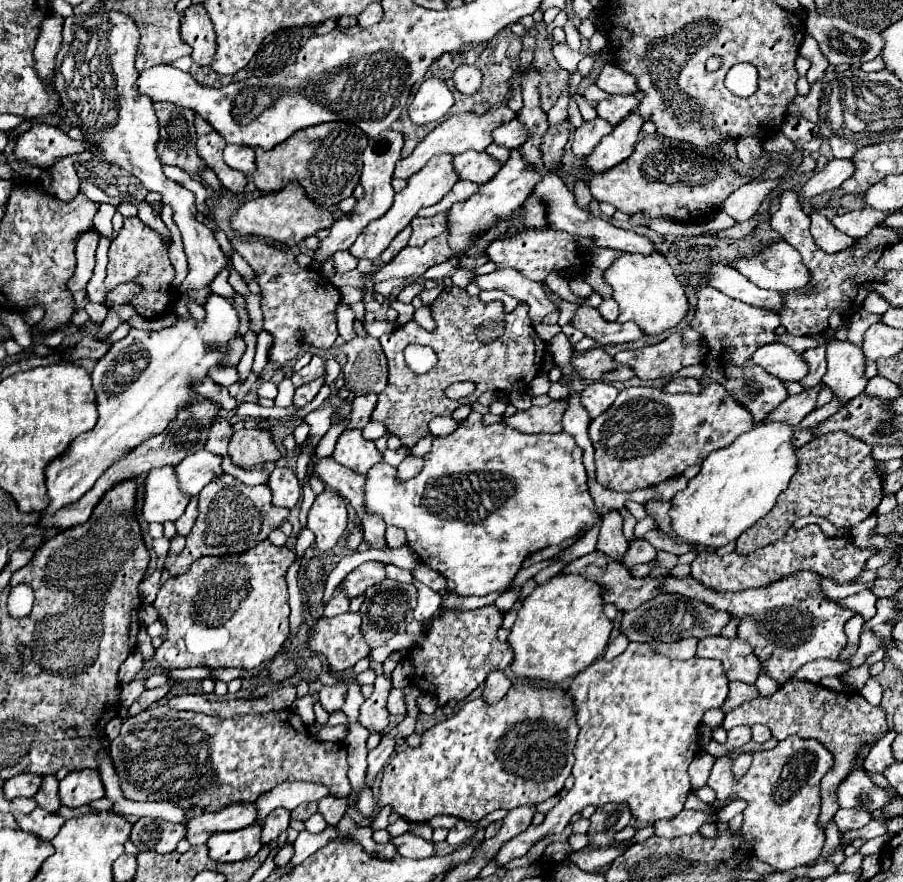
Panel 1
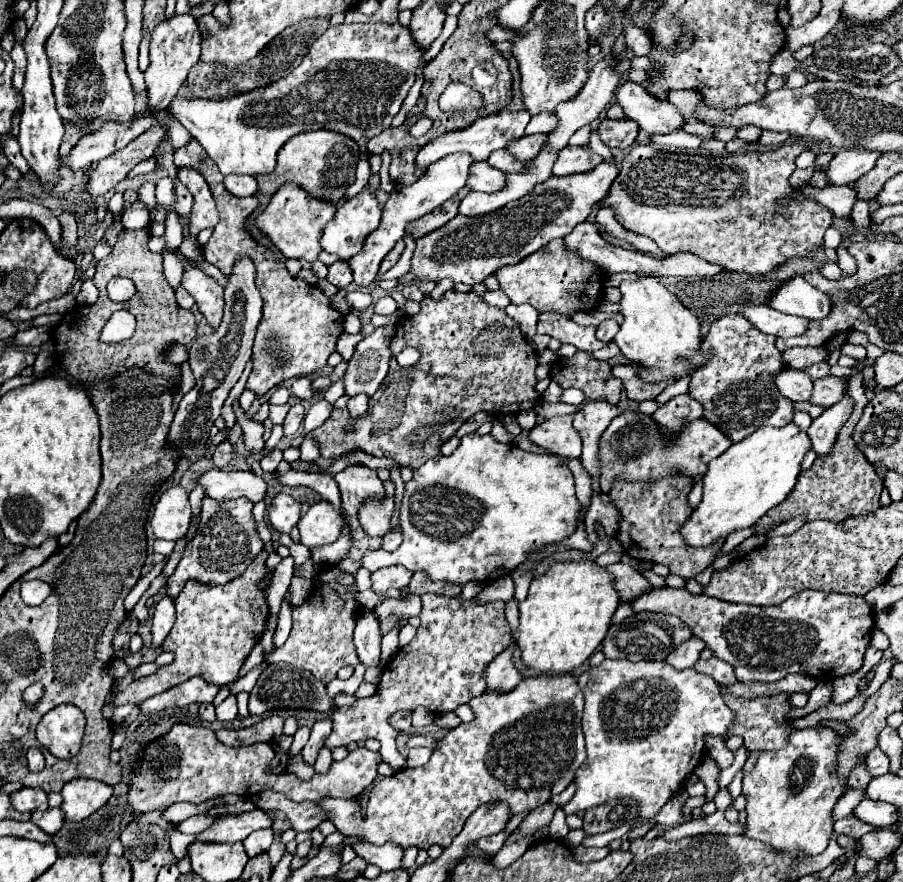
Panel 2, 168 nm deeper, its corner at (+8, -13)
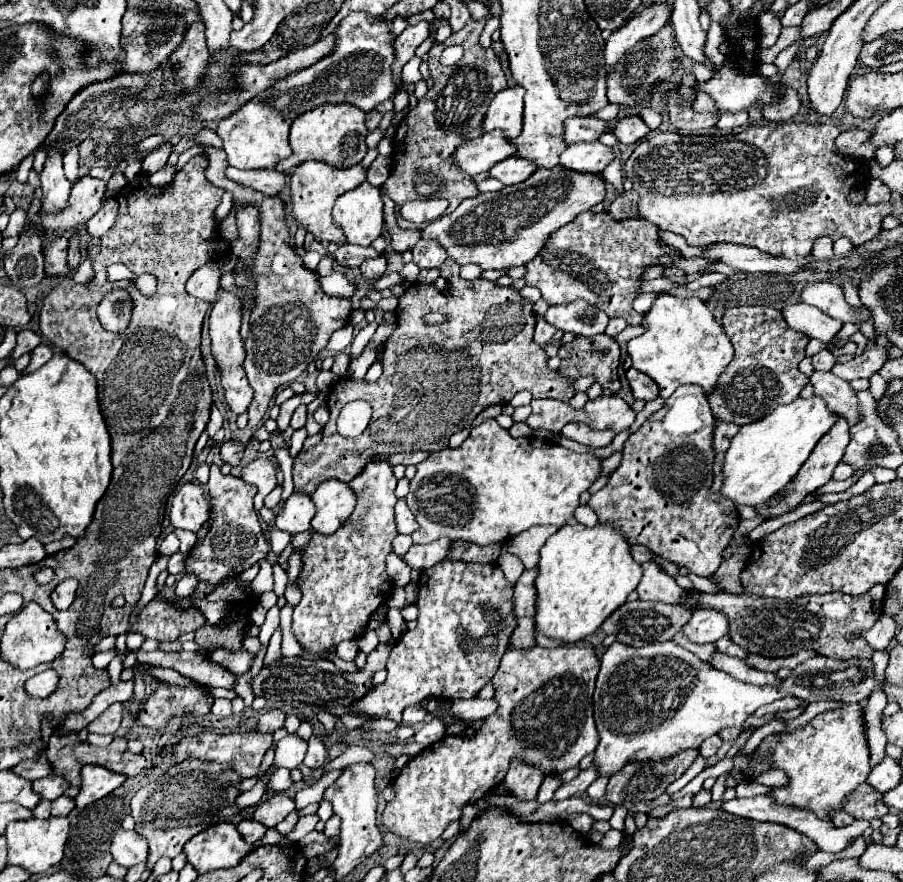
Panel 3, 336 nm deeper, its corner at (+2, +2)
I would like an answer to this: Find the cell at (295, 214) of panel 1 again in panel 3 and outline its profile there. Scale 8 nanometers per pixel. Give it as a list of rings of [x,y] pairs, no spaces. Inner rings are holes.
[[[306,161],[306,163],[298,165],[294,175],[292,175],[292,183],[290,183],[294,217],[298,219],[300,225],[306,225],[306,229],[318,241],[344,245],[346,237],[344,237],[342,229],[338,229],[338,225],[334,225],[334,221],[332,221],[332,207],[334,207],[336,197],[358,187],[362,181],[366,181],[366,169],[364,169],[362,163],[358,163],[350,169],[332,169],[332,167],[328,167],[326,163],[320,163],[320,161]]]

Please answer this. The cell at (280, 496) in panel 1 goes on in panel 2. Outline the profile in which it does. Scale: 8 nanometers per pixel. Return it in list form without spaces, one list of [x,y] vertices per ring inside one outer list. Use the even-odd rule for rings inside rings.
[[[280,492],[272,498],[270,510],[268,510],[268,520],[278,532],[290,532],[298,520],[300,520],[300,502],[294,500],[292,496]]]

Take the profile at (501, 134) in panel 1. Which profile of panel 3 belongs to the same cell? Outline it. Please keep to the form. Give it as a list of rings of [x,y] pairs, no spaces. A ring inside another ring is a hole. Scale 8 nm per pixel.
[[[590,115],[590,117],[574,117],[566,121],[566,133],[564,139],[568,145],[580,143],[580,141],[596,141],[602,133],[610,131],[608,123]]]

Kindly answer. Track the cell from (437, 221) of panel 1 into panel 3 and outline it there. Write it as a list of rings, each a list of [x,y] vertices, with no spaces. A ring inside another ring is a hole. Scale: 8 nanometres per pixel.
[[[469,18],[460,31],[450,35],[448,43],[450,45],[460,43],[464,50],[462,59],[454,67],[444,67],[438,63],[440,53],[436,47],[432,47],[428,51],[428,55],[430,55],[428,65],[430,65],[430,75],[432,75],[434,87],[428,89],[424,99],[420,99],[418,105],[402,119],[402,123],[396,131],[396,137],[394,137],[392,175],[384,183],[384,193],[396,203],[396,221],[398,221],[398,227],[402,227],[402,229],[422,229],[424,227],[424,225],[408,223],[400,215],[400,205],[404,201],[420,199],[420,195],[414,193],[416,189],[412,185],[418,169],[422,173],[434,173],[442,179],[444,189],[438,193],[438,197],[444,197],[450,203],[446,213],[454,211],[464,199],[480,193],[476,183],[472,181],[472,177],[460,173],[460,169],[454,165],[452,155],[454,155],[454,149],[458,149],[458,145],[462,145],[462,141],[472,141],[474,137],[482,135],[482,117],[486,117],[486,109],[488,109],[490,101],[494,99],[494,95],[498,91],[506,89],[506,77],[504,77],[504,71],[502,71],[494,51],[491,47],[483,48],[479,42],[485,23],[486,19],[472,21],[472,18]],[[460,35],[464,35],[464,39],[460,39]],[[466,179],[470,183],[462,183]]]

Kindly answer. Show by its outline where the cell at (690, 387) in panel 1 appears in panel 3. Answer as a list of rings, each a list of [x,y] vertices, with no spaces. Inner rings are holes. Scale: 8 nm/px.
[[[682,385],[682,387],[678,387],[678,391],[676,391],[670,399],[666,399],[664,407],[662,407],[660,411],[656,411],[654,415],[650,415],[650,417],[646,419],[646,423],[644,423],[636,433],[632,433],[632,435],[628,437],[628,441],[626,441],[626,445],[624,445],[624,449],[622,449],[624,457],[622,457],[620,467],[612,473],[608,485],[606,485],[604,489],[600,489],[598,493],[594,493],[592,499],[590,499],[590,507],[596,511],[598,519],[600,519],[600,521],[606,521],[606,523],[612,521],[612,525],[616,525],[616,527],[628,537],[628,541],[630,541],[632,545],[636,545],[636,543],[638,543],[638,545],[644,545],[644,547],[648,547],[650,551],[654,551],[658,557],[662,557],[662,559],[666,559],[666,561],[670,561],[670,563],[674,563],[674,565],[678,565],[678,567],[686,567],[690,573],[696,573],[696,575],[700,575],[700,577],[708,577],[708,575],[712,575],[712,573],[720,567],[720,563],[722,563],[722,551],[724,551],[724,547],[730,543],[730,539],[732,539],[732,535],[734,535],[734,531],[736,531],[736,527],[738,527],[738,521],[740,521],[738,511],[736,511],[736,505],[734,505],[732,501],[726,501],[724,497],[720,497],[720,493],[712,493],[712,491],[710,491],[712,481],[714,481],[714,457],[716,457],[714,447],[712,447],[714,421],[716,421],[716,419],[714,419],[712,411],[710,411],[710,405],[708,405],[708,399],[706,399],[706,395],[704,395],[704,389],[700,389],[698,385]]]

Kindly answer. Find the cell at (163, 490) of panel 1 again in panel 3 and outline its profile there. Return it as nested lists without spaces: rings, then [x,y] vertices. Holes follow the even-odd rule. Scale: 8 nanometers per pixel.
[[[186,483],[178,489],[170,507],[170,523],[180,529],[198,531],[210,517],[206,491],[198,483]]]

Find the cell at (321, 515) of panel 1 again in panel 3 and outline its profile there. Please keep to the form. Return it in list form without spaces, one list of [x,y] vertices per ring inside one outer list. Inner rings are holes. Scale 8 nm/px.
[[[338,479],[324,481],[312,493],[312,501],[316,503],[316,517],[312,519],[312,529],[324,535],[334,533],[354,511],[356,495]]]

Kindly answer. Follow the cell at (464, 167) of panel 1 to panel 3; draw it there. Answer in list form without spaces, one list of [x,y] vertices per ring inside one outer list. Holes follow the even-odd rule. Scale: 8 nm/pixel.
[[[514,155],[514,157],[508,157],[500,163],[496,163],[490,169],[490,175],[500,179],[504,185],[518,185],[518,183],[526,181],[536,169],[538,167],[532,161],[526,161],[526,159],[520,159],[518,155]]]

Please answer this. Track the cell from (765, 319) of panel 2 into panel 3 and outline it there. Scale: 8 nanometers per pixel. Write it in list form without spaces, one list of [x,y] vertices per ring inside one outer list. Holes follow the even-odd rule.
[[[798,303],[798,305],[784,307],[782,315],[792,329],[796,329],[800,333],[806,333],[806,337],[818,339],[828,347],[836,345],[836,335],[842,329],[842,323],[828,317],[820,309],[810,307],[806,303]]]

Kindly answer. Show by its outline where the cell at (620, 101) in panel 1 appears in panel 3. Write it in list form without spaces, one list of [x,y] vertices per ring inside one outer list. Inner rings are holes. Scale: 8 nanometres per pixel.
[[[630,115],[630,117],[618,119],[616,125],[614,125],[614,129],[612,129],[612,133],[616,135],[616,139],[622,145],[634,145],[640,139],[644,139],[650,133],[650,129],[648,129],[648,125],[640,117]]]

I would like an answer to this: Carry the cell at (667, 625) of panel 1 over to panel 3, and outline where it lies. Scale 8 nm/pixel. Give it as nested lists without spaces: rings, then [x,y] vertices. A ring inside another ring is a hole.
[[[632,601],[624,603],[620,609],[616,609],[604,623],[602,631],[606,635],[616,635],[618,641],[632,645],[632,647],[642,647],[648,643],[658,643],[658,641],[670,641],[692,617],[692,611],[680,605],[666,605],[666,603],[654,603],[654,601]]]

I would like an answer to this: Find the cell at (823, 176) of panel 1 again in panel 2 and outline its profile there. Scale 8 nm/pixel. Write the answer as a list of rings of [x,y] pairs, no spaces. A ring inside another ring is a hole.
[[[862,148],[840,150],[828,164],[828,186],[848,186],[856,182],[862,174],[874,168],[880,152],[870,152]]]

